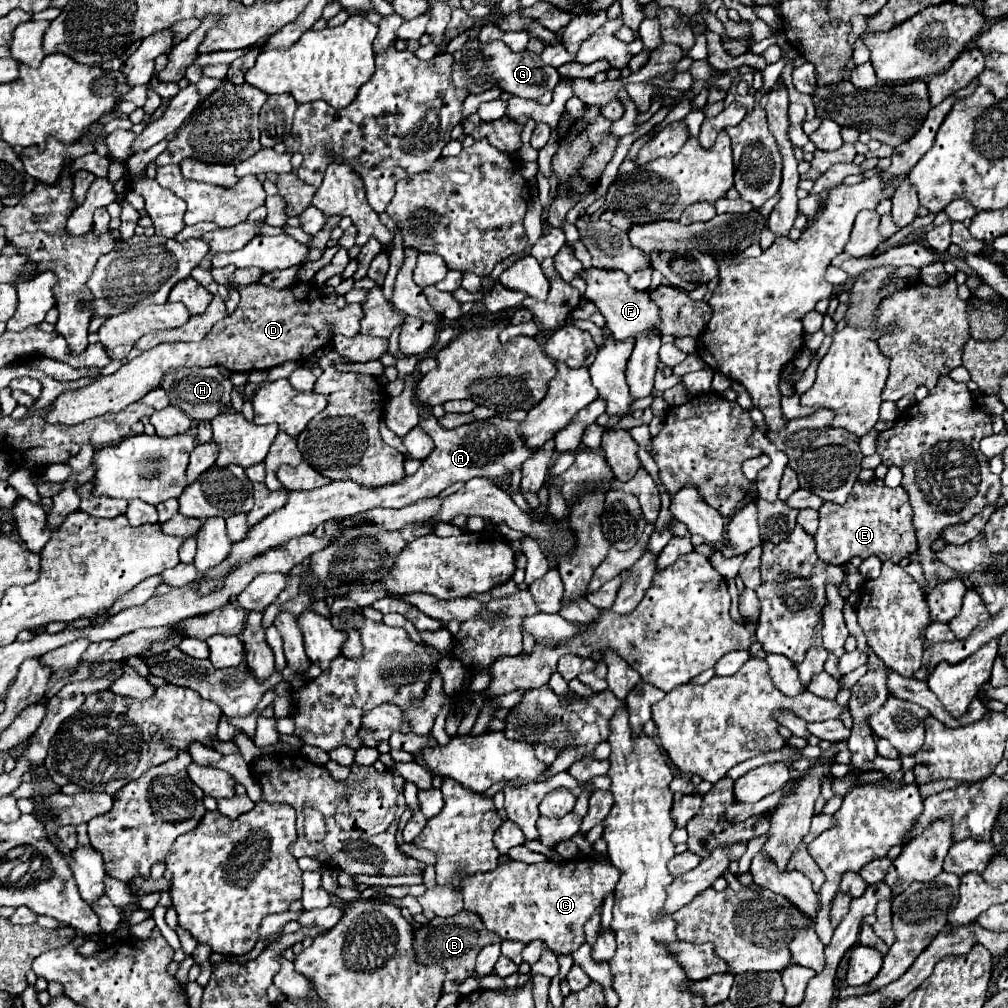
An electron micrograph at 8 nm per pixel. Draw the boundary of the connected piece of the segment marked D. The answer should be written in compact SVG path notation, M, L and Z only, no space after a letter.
M296 282L286 290L274 290L262 284L250 284L240 288L238 308L220 320L202 342L158 344L142 356L126 362L118 372L110 376L98 376L92 384L62 392L50 406L46 420L50 424L74 426L88 418L102 416L106 412L120 412L128 404L138 402L144 394L160 386L164 372L178 366L224 366L230 372L270 370L288 360L304 360L318 348L324 348L336 334L356 336L360 330L362 308L360 304L348 304L338 310L336 304L326 304L316 294L316 286L308 282Z

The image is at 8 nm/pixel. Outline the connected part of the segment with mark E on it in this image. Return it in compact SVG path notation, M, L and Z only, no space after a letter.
M882 480L856 482L848 500L838 506L824 502L820 508L820 528L814 534L816 554L826 564L846 564L850 558L878 556L882 562L900 562L918 550L916 532L912 528L912 508L902 486L888 488Z

